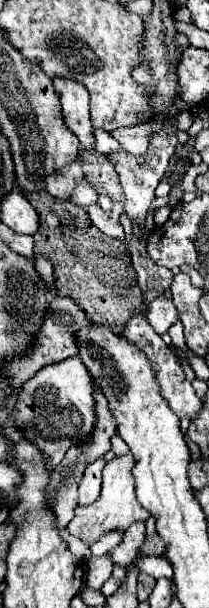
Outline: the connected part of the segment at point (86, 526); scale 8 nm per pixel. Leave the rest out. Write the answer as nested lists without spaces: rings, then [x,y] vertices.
[[[122,455],[122,457],[114,457],[106,463],[102,477],[102,493],[98,497],[98,501],[90,507],[76,507],[76,517],[70,521],[68,531],[72,535],[76,535],[78,539],[86,541],[88,545],[92,545],[100,535],[112,531],[112,529],[128,529],[134,521],[146,521],[150,517],[150,511],[144,509],[134,493],[134,479],[132,479],[132,467],[134,467],[134,459],[132,455]]]

